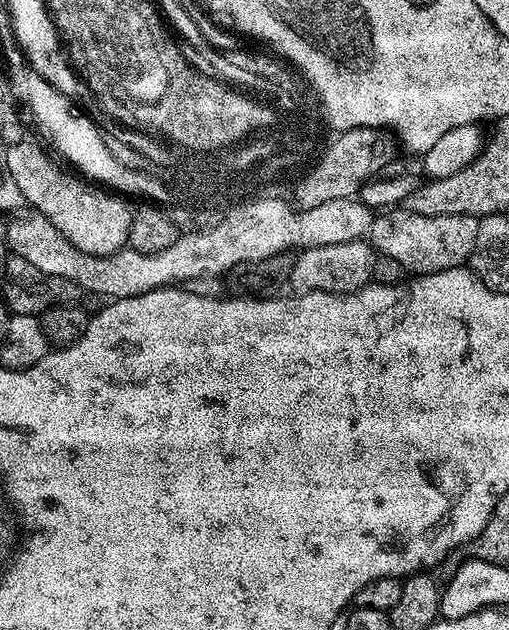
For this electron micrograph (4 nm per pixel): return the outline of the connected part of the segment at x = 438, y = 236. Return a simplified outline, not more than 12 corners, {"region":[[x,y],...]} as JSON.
{"region":[[480,218],[407,221],[383,249],[412,274],[466,266]]}

